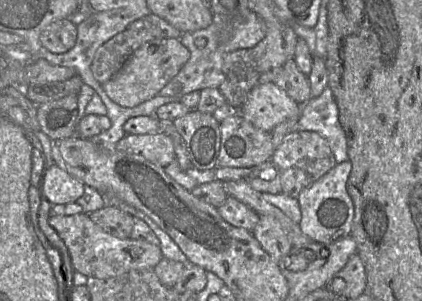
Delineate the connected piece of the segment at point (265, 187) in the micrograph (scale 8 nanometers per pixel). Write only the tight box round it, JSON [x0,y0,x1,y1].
[215,160,282,193]

